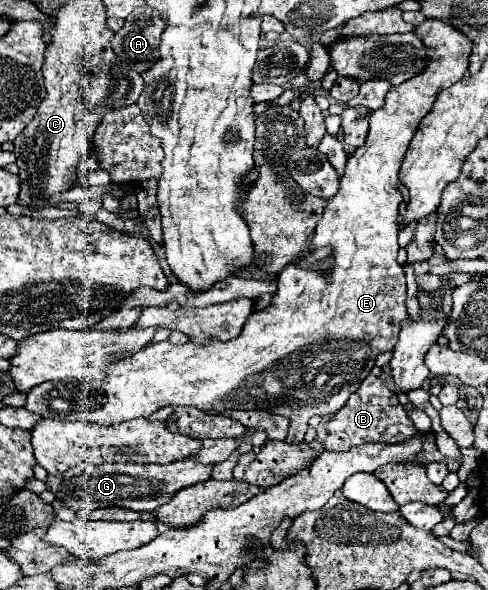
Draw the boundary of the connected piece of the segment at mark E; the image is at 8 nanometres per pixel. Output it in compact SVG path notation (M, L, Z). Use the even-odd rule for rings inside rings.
M425 19L415 27L415 35L427 47L427 67L421 75L395 85L385 97L385 105L371 113L371 127L365 141L365 147L357 149L345 167L341 187L333 199L327 199L325 213L317 223L313 243L317 247L331 245L335 251L333 267L329 275L321 271L305 271L297 265L285 267L277 277L277 293L267 309L251 315L249 323L239 337L227 343L209 343L209 345L171 345L169 341L157 345L145 345L133 357L127 357L119 363L111 363L105 369L105 377L99 381L49 381L37 385L29 391L25 407L31 413L53 419L69 419L81 423L99 423L115 425L131 421L137 417L149 417L161 407L195 407L207 415L219 415L229 409L259 409L291 419L291 433L295 433L297 443L303 441L307 431L307 421L313 415L331 415L345 407L351 393L357 391L361 381L369 375L375 365L375 357L383 351L391 351L397 343L397 331L407 319L407 283L403 267L397 263L397 215L401 193L397 191L399 167L405 151L421 123L421 119L433 107L441 89L457 83L469 67L471 41L461 35L461 31L439 19Z

